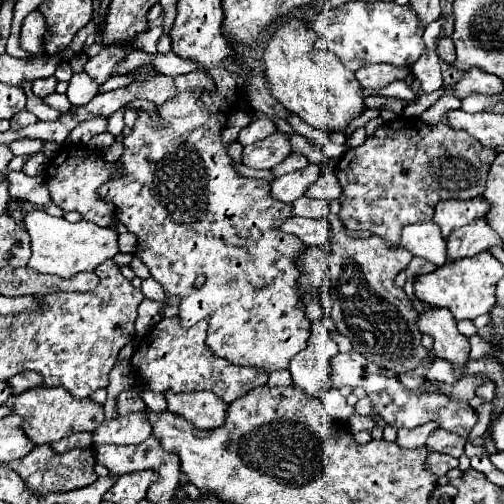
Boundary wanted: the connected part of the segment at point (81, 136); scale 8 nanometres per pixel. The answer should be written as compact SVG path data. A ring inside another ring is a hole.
M93 118L93 120L85 120L81 124L75 126L75 130L69 134L69 142L73 144L87 144L91 140L91 136L101 134L107 130L107 118Z

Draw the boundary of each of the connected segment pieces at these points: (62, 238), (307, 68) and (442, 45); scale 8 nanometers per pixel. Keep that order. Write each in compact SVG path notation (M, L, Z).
M33 212L25 218L25 228L31 236L31 260L29 268L41 274L55 274L61 278L71 278L79 272L93 272L101 262L113 258L117 254L117 232L111 228L101 228L93 222L67 222L65 218L49 216L47 212Z
M291 20L275 32L275 36L267 42L263 62L273 96L289 112L299 114L299 118L313 128L347 134L349 124L365 112L365 98L355 72L341 66L335 54L317 50L313 30L305 28L299 20Z
M443 38L437 46L437 54L445 64L453 64L455 62L455 46L451 38Z

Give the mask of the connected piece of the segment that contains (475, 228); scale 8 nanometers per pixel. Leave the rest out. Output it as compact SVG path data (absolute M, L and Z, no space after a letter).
M479 218L461 230L453 230L447 244L447 260L475 256L491 246L503 246L497 232L489 226L487 218Z

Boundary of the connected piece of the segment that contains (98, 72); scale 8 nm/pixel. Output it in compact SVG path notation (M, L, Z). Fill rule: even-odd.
M107 46L97 56L89 58L89 62L85 64L85 72L97 84L103 84L103 82L107 82L111 78L111 70L117 68L125 58L127 58L127 50L115 48L115 46Z

